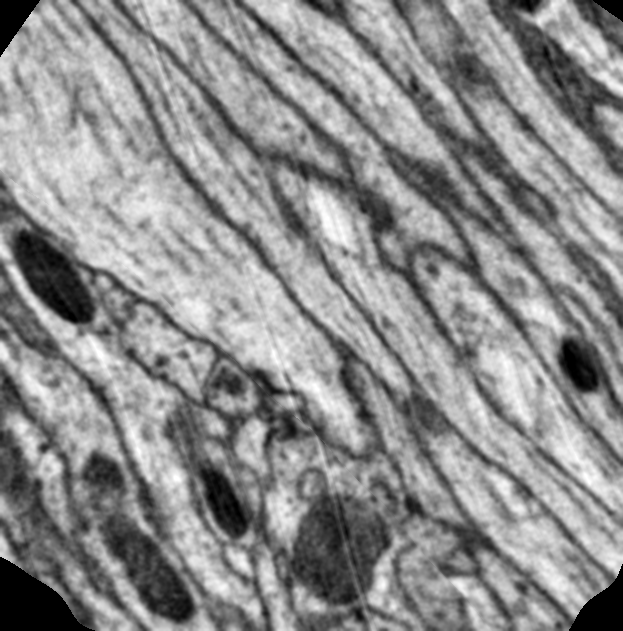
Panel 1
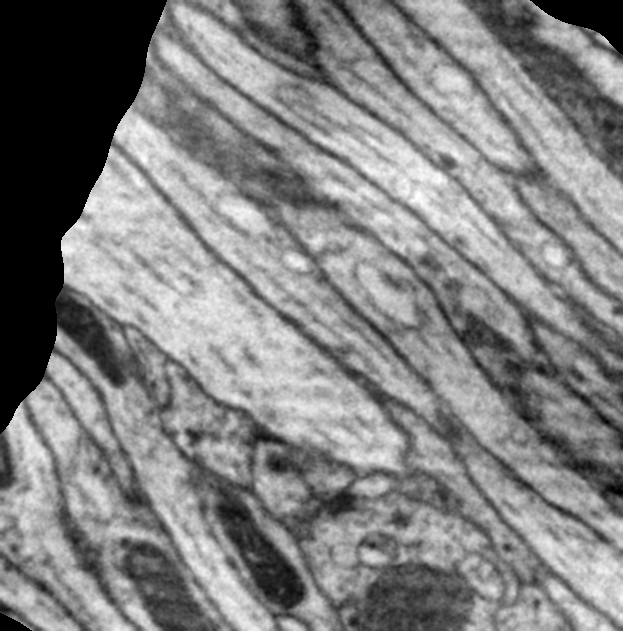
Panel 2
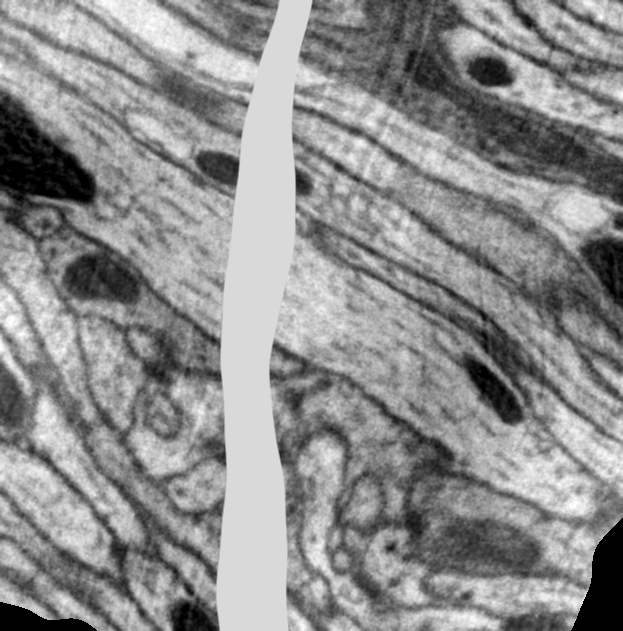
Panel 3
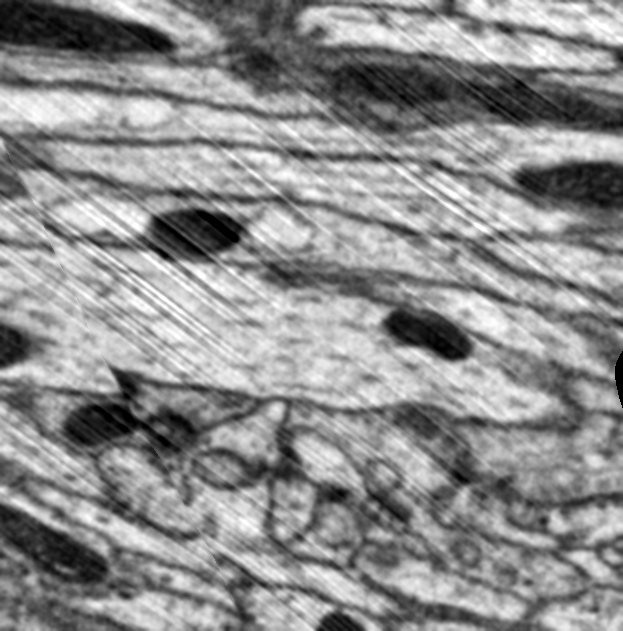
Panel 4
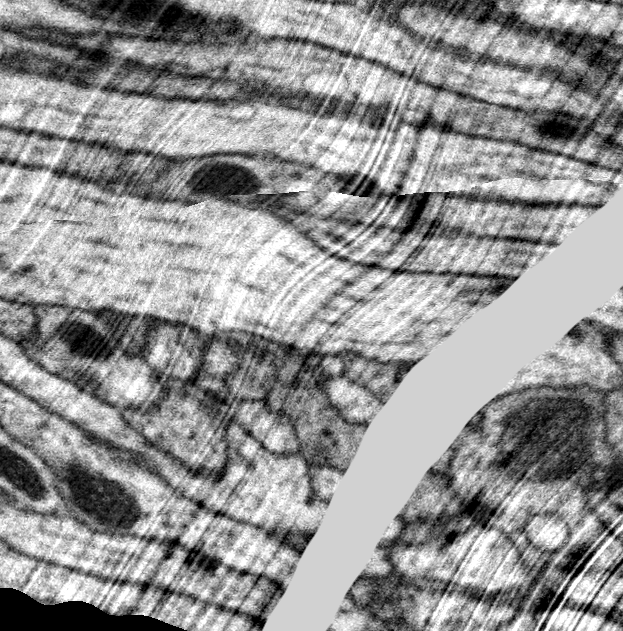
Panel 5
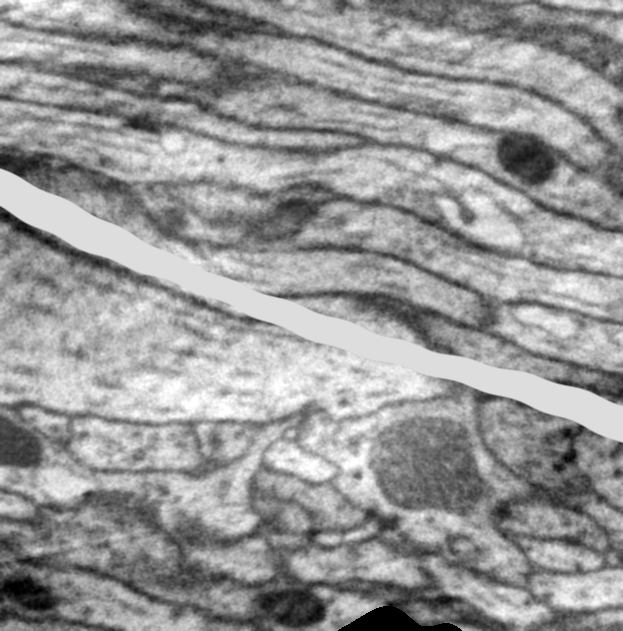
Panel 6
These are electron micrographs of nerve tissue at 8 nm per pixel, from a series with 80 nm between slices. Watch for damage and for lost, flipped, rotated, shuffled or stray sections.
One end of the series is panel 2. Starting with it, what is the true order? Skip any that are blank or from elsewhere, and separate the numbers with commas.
2, 1, 6, 5, 4, 3

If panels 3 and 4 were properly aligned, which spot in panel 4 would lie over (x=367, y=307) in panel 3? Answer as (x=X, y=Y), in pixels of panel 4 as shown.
(x=304, y=323)

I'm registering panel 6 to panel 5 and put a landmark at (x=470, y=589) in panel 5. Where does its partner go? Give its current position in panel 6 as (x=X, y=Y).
(x=390, y=591)

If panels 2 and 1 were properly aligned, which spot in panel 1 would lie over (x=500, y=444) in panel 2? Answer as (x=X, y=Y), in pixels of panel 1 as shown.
(x=433, y=380)

